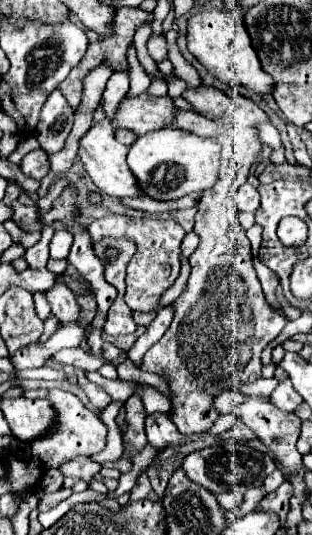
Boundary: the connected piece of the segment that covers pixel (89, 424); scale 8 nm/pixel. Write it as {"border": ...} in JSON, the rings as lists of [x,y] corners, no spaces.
{"border":[[[52,388],[52,390],[28,390],[22,396],[26,396],[26,398],[48,398],[56,408],[58,418],[62,420],[62,430],[54,430],[50,436],[42,437],[42,440],[36,440],[30,444],[30,452],[42,468],[46,468],[46,470],[60,468],[62,464],[66,464],[66,462],[70,462],[82,454],[90,456],[90,454],[98,454],[106,448],[106,424],[94,412],[90,412],[72,392]]]}

